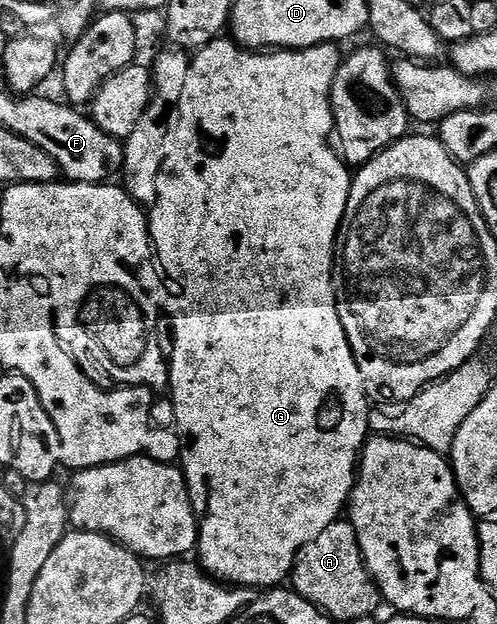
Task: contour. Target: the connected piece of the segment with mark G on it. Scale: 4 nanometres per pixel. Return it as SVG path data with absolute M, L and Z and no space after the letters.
M221 37L195 52L188 65L186 86L182 88L178 105L180 131L176 131L172 151L168 151L164 175L160 175L160 203L156 203L156 215L147 212L154 258L167 282L169 279L180 290L170 313L174 353L170 358L168 378L176 414L174 430L180 437L178 463L200 524L198 563L211 578L245 589L281 586L291 576L296 558L306 544L314 541L326 525L341 518L343 511L340 510L343 507L345 510L352 498L360 452L370 438L369 392L340 320L338 287L334 282L340 223L344 219L346 201L352 188L349 164L344 162L333 144L332 147L328 144L328 135L330 139L334 131L332 82L342 62L338 48L336 43L319 43L316 47L272 49L261 53L239 46L231 38Z

